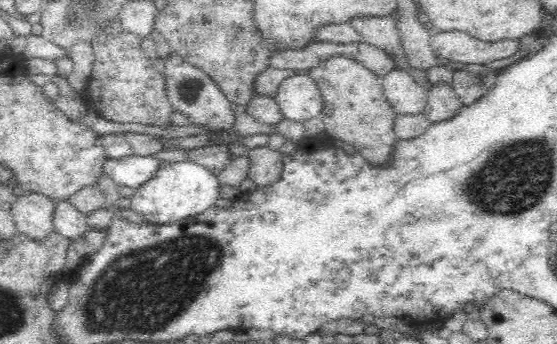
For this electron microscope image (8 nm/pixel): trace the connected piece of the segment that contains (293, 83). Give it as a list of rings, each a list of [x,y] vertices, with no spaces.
[[[294,75],[286,79],[275,98],[285,119],[307,124],[323,115],[323,92],[319,81],[310,75]]]

